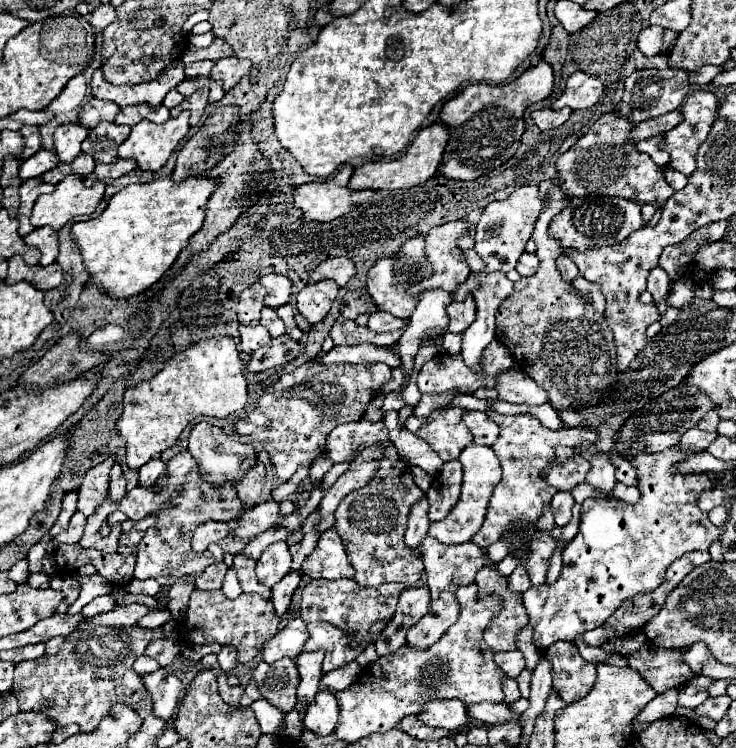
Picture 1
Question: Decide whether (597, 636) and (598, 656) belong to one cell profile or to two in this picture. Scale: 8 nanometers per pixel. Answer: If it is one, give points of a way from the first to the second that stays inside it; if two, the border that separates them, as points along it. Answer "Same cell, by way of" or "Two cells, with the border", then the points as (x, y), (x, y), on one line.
Two cells, with the border (583, 635), (583, 640), (585, 641), (585, 644), (587, 646), (602, 648)

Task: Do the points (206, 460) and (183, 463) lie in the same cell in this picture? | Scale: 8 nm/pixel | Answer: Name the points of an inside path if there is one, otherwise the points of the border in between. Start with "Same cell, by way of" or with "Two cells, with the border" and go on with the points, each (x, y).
Two cells, with the border (189, 452), (196, 460), (201, 478), (208, 485), (211, 485), (214, 489), (220, 488), (226, 483), (235, 487)

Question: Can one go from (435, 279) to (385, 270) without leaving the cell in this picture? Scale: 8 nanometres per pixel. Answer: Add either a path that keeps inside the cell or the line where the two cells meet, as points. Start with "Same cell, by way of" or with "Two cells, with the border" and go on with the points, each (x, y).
Two cells, with the border (417, 296), (409, 296), (405, 290), (412, 283), (421, 281), (424, 277), (432, 274), (431, 267), (428, 267), (426, 259), (424, 237)

